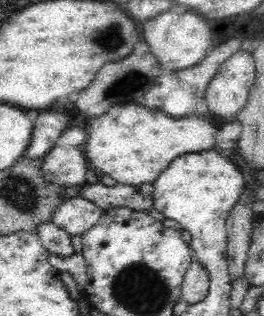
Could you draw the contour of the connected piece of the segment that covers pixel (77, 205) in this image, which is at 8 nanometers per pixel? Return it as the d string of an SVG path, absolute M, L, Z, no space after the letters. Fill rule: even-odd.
M75 196L65 199L51 215L50 221L69 236L83 234L103 216L104 210L94 202Z

